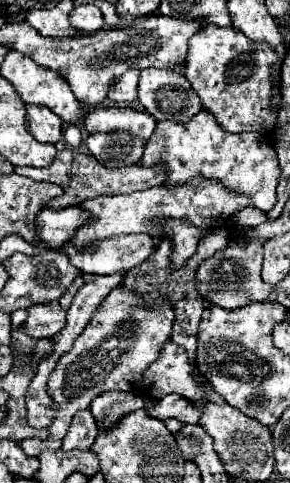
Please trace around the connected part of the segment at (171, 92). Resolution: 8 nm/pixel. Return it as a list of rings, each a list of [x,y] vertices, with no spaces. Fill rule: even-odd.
[[[142,69],[138,101],[156,121],[174,119],[186,123],[202,111],[198,95],[192,93],[186,77],[174,69]]]

